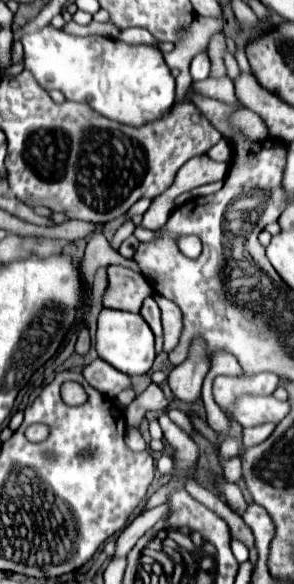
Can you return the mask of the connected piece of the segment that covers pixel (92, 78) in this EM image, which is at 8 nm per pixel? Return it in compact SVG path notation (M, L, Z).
M52 24L40 28L38 32L24 34L20 42L24 46L24 70L28 70L44 90L56 88L66 96L66 100L84 102L110 120L140 128L160 120L174 104L174 76L170 74L160 50L154 46L128 46L120 40L104 36L72 36L64 30L56 30Z

